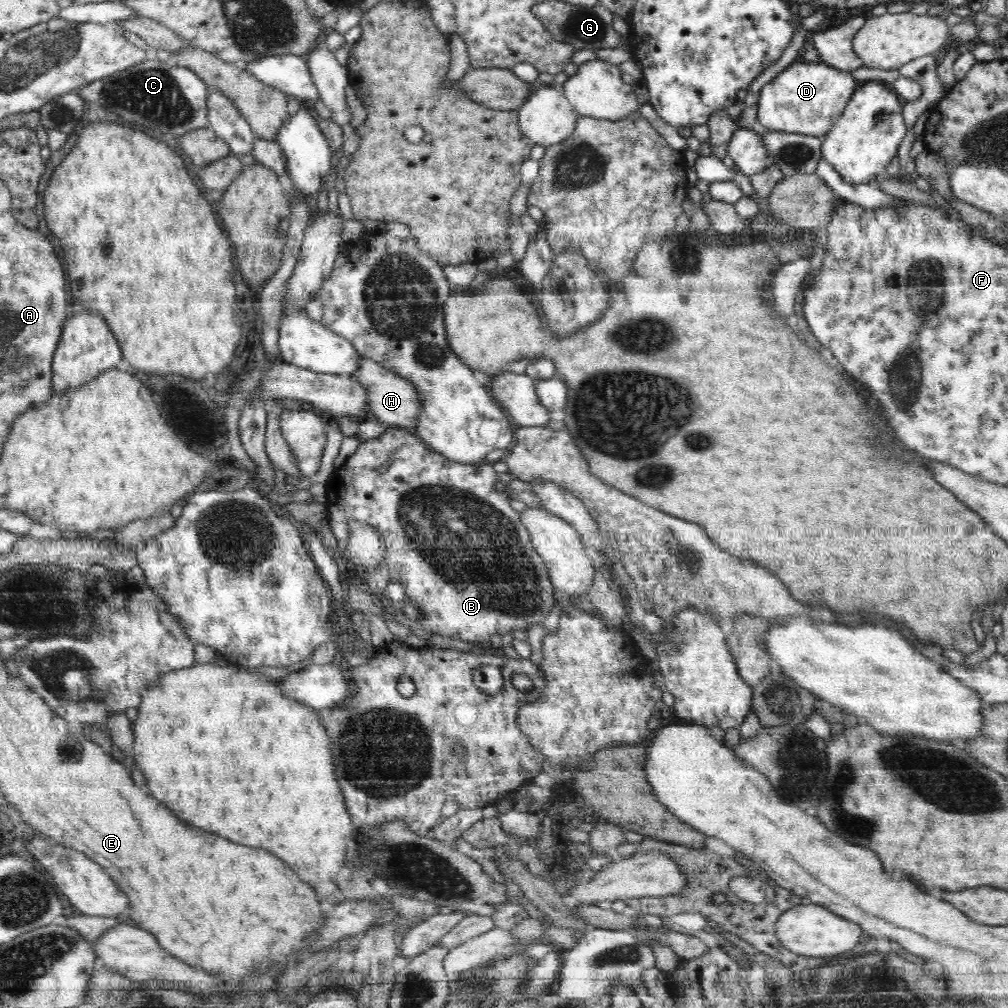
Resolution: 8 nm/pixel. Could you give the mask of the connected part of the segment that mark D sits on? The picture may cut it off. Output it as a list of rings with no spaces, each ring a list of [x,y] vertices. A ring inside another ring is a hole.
[[[792,63],[762,88],[757,103],[757,124],[767,131],[824,136],[861,84],[852,78],[849,71],[823,63]]]

